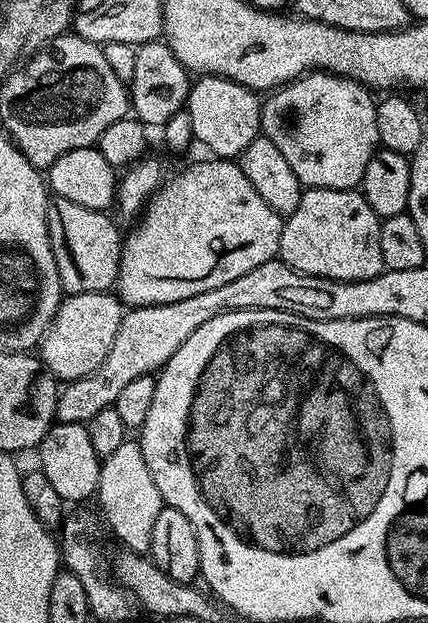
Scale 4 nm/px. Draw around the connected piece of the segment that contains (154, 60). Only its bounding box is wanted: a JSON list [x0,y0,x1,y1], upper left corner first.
[130,38,190,126]

